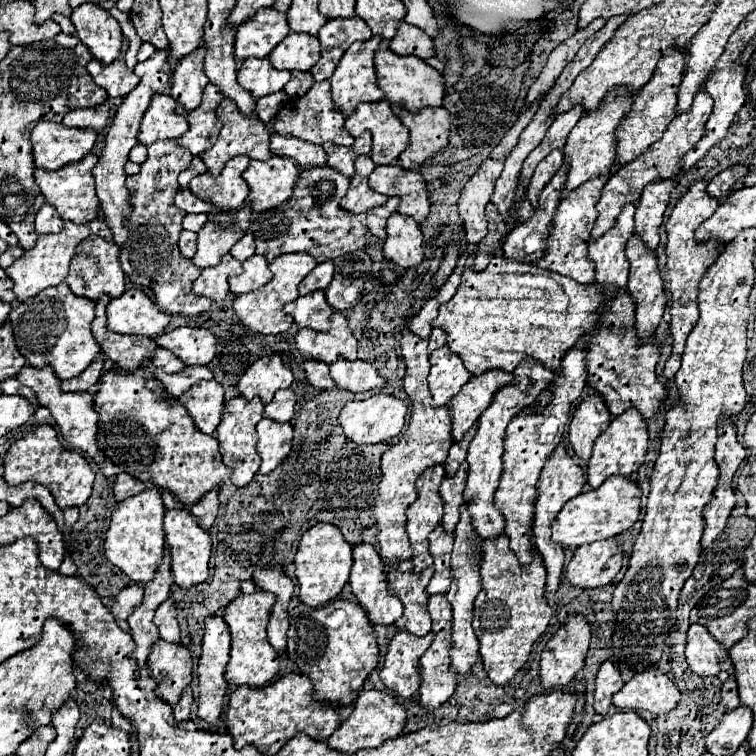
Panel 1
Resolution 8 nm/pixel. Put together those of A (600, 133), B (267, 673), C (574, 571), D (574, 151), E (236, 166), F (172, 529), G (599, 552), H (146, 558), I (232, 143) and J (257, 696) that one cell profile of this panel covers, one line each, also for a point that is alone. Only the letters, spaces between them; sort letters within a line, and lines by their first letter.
A D
B
C G
E
F
H
I
J

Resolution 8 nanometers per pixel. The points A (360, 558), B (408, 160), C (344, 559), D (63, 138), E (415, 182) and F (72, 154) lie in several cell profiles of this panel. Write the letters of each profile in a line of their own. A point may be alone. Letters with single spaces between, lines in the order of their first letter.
A
B
C
D F
E

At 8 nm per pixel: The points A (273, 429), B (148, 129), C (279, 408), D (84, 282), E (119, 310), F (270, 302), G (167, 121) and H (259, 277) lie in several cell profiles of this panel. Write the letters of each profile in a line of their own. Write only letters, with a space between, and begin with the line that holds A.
A
B G
C
D
E
F
H

